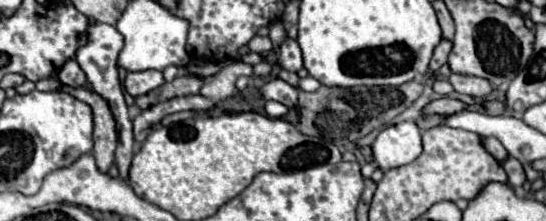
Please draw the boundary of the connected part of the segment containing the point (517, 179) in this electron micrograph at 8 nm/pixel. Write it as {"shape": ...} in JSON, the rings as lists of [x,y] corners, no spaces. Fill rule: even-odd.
{"shape":[[[507,157],[501,165],[503,165],[503,169],[505,169],[507,175],[509,175],[509,185],[511,185],[515,191],[521,191],[521,189],[523,189],[523,183],[525,183],[523,165],[521,165],[515,157]]]}

